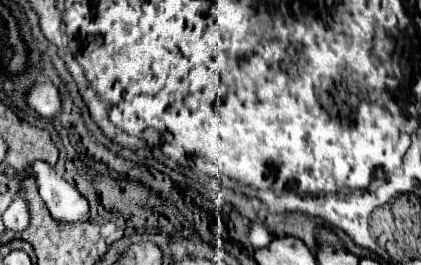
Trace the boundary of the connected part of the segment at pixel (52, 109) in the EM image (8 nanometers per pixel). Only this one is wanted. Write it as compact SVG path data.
M35 83L33 89L27 95L29 107L33 107L39 115L47 119L55 119L63 111L63 101L59 95L59 89L53 83Z

